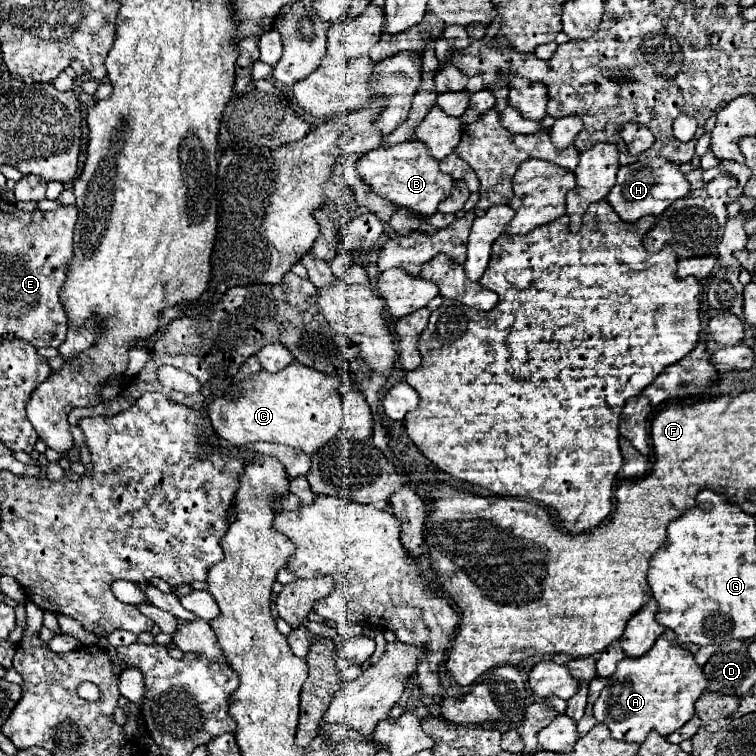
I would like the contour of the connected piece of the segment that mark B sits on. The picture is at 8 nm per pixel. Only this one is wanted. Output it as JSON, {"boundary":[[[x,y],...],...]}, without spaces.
{"boundary":[[[410,140],[392,148],[370,150],[358,160],[356,170],[362,182],[368,184],[374,194],[400,208],[406,208],[412,216],[432,216],[438,204],[448,198],[454,184],[450,174],[440,172],[438,162],[432,160],[426,144],[420,144],[418,140]]]}

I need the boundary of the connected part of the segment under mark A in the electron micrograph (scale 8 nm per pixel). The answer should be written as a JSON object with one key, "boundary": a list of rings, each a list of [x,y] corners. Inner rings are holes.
{"boundary":[[[666,630],[656,644],[638,658],[624,658],[606,688],[594,702],[594,718],[610,728],[616,740],[642,744],[650,730],[656,730],[662,738],[682,728],[694,716],[694,702],[706,690],[706,678],[694,656],[670,644],[670,630]]]}

